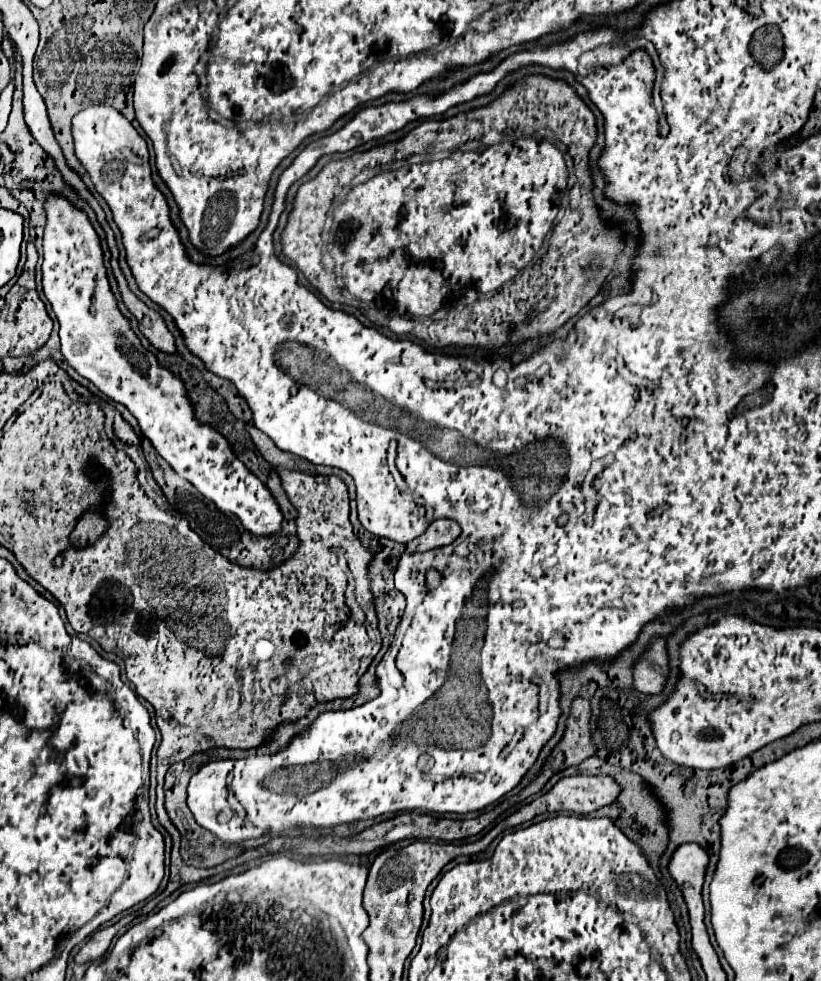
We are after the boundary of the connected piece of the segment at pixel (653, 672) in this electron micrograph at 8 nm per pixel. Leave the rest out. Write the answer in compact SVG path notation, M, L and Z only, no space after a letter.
M654 639L650 649L634 667L634 687L640 693L656 695L664 689L668 681L670 665L668 665L668 649L664 639Z

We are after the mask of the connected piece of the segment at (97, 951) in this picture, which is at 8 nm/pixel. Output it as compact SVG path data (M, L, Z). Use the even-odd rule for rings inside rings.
M118 921L116 925L98 929L98 931L86 941L86 945L76 953L76 957L74 957L76 965L82 965L82 963L88 963L88 961L100 959L100 957L106 953L106 949L110 947L112 937L114 937L122 927L124 927L124 921Z

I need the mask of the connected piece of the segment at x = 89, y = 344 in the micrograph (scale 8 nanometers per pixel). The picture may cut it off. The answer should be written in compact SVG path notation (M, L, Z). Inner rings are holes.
M60 195L46 197L44 207L48 223L44 229L42 285L60 323L64 359L104 395L128 407L138 419L142 435L152 441L156 451L180 477L188 479L204 497L214 501L220 511L234 513L254 535L278 531L282 513L270 491L236 459L232 447L216 429L202 425L194 417L182 379L162 369L156 357L130 331L130 323L118 311L110 291L100 239L88 217Z

